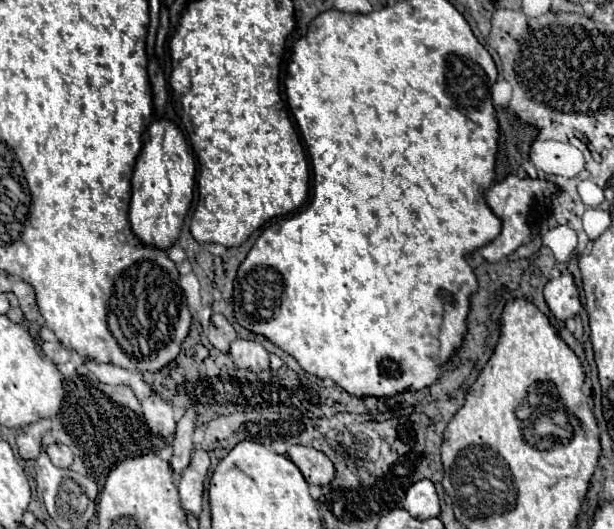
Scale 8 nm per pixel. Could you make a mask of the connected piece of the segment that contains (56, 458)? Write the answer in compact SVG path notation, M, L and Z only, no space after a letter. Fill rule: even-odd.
M50 444L46 448L46 452L48 452L50 460L54 462L54 466L58 466L58 468L70 468L74 454L72 454L72 450L68 446L64 446L64 444Z

